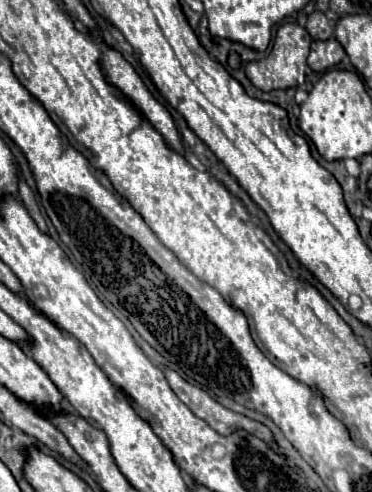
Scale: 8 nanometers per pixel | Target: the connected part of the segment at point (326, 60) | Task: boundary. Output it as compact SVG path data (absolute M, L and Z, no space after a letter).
M331 38L331 40L315 40L311 44L311 54L309 54L307 62L315 72L321 72L321 70L329 70L331 66L339 64L343 56L345 56L343 46L335 38Z

